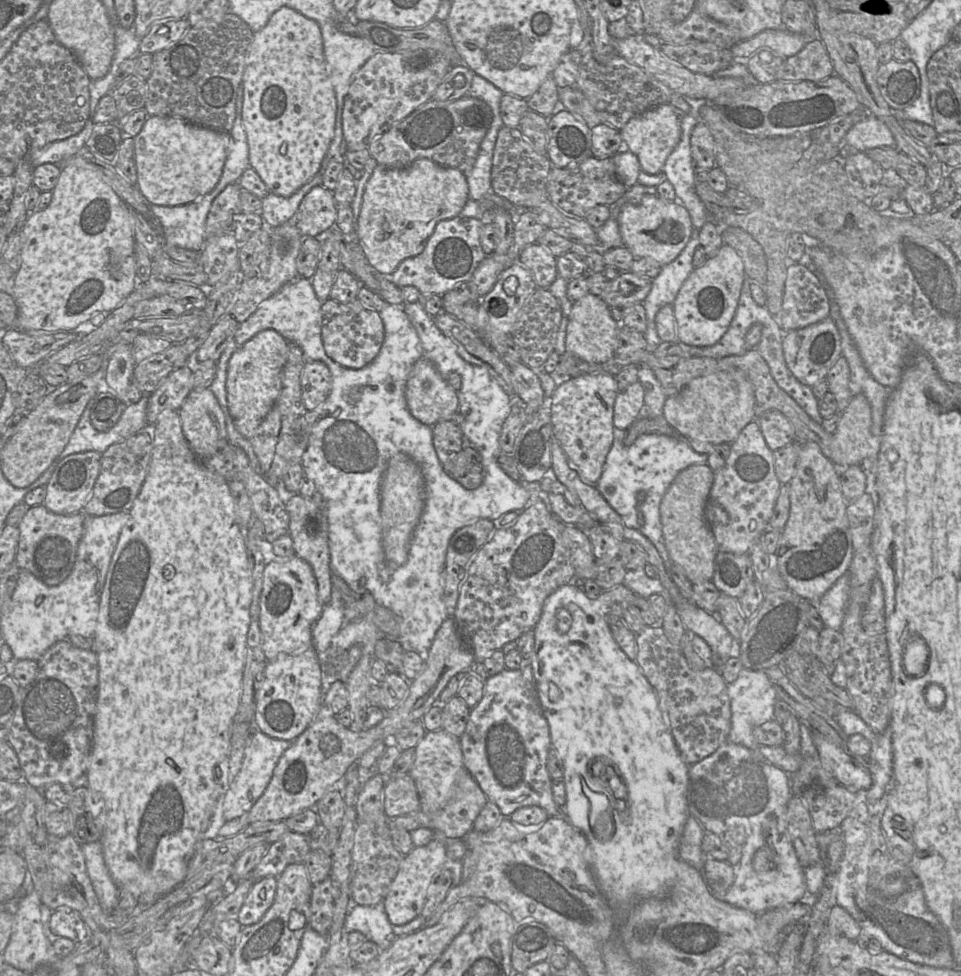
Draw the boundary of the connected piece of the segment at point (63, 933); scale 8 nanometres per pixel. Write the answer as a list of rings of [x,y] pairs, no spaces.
[[[68,907],[50,912],[49,927],[54,938],[69,938],[76,944],[84,941],[91,934],[80,914]]]

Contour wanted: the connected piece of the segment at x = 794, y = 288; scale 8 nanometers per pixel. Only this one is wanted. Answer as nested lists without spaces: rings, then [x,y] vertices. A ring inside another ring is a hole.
[[[789,263],[782,308],[776,316],[784,333],[829,317],[830,300],[823,283],[806,265]]]

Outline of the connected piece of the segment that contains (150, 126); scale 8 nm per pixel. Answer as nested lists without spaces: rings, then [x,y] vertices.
[[[148,116],[133,140],[136,186],[149,203],[160,206],[186,205],[210,193],[221,178],[231,148],[230,133],[168,116]]]

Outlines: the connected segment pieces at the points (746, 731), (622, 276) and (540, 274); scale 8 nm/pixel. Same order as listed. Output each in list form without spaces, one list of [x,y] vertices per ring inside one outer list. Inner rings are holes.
[[[746,668],[740,671],[737,679],[728,684],[727,688],[731,707],[731,729],[727,741],[757,749],[760,744],[753,735],[753,729],[775,720],[774,706],[778,699],[775,688],[764,670],[753,671]]]
[[[631,271],[620,272],[620,274],[613,280],[609,280],[601,297],[605,303],[610,307],[617,307],[623,309],[627,306],[642,303],[649,294],[652,286],[653,278],[642,278]]]
[[[538,243],[525,247],[518,262],[531,272],[538,288],[548,289],[558,276],[556,257]]]

